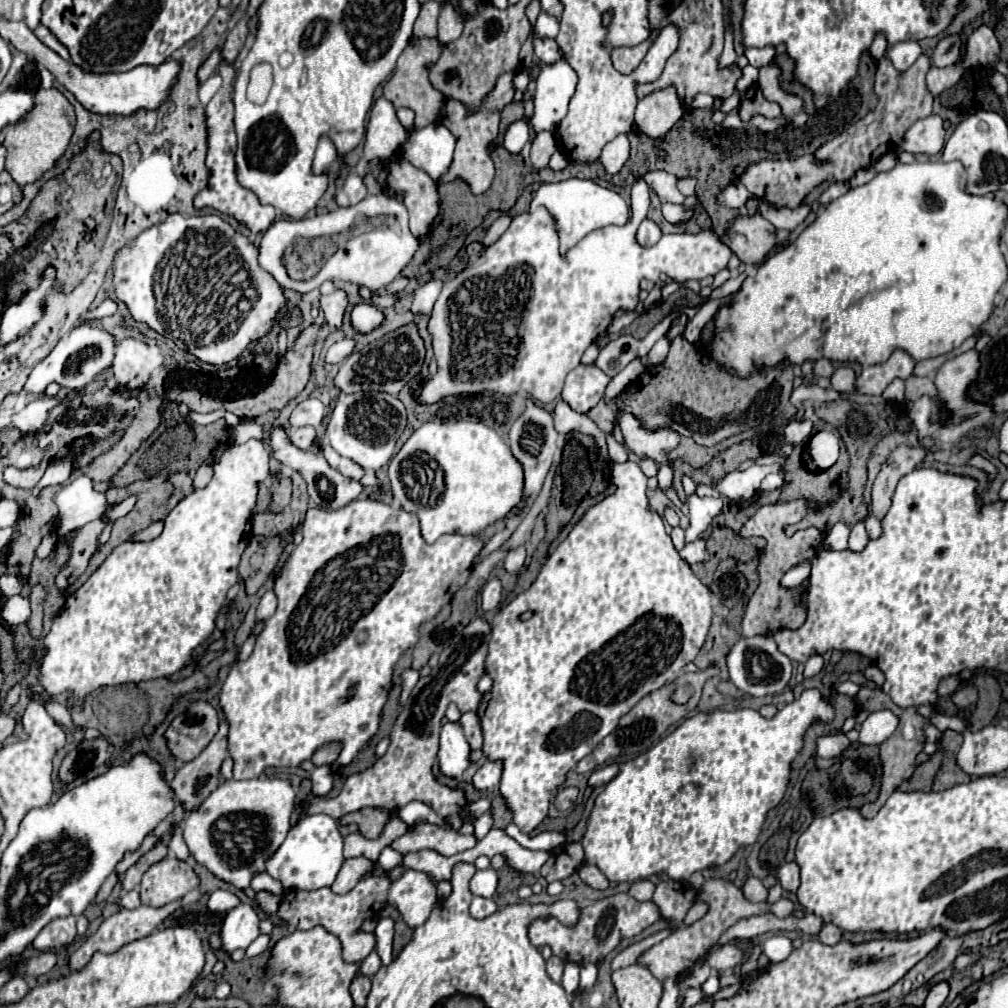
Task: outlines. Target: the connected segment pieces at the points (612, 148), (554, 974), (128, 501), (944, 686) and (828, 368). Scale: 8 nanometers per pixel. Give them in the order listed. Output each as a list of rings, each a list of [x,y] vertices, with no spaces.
[[[619,134],[615,136],[611,142],[605,144],[603,152],[601,152],[601,162],[607,170],[607,174],[617,174],[621,170],[621,166],[627,162],[627,136]]]
[[[551,956],[547,960],[547,974],[553,982],[561,982],[561,974],[563,974],[563,960],[559,960],[557,956]]]
[[[129,496],[129,498],[125,498],[123,502],[115,504],[115,506],[111,508],[111,520],[117,520],[119,516],[125,516],[133,506],[135,506],[135,496]]]
[[[949,676],[949,678],[943,678],[939,682],[939,688],[937,688],[937,694],[939,696],[945,696],[945,694],[953,694],[957,688],[959,688],[959,676]]]
[[[825,358],[815,360],[815,364],[813,364],[813,374],[815,374],[817,378],[819,378],[819,376],[829,378],[829,376],[833,374],[833,364],[831,364],[829,360],[825,360]]]

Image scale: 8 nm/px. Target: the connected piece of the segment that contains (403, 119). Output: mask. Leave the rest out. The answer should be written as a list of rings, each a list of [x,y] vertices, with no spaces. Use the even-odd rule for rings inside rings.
[[[399,108],[399,110],[397,110],[397,118],[399,118],[399,122],[401,122],[401,126],[403,126],[405,130],[413,130],[413,118],[415,118],[415,112],[413,112],[413,110],[409,110],[409,108]]]

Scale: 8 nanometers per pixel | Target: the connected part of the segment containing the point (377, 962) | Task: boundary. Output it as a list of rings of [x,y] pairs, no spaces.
[[[373,950],[373,952],[361,962],[361,968],[359,968],[359,974],[357,974],[357,976],[373,976],[379,968],[381,968],[381,958],[379,958],[377,950]]]

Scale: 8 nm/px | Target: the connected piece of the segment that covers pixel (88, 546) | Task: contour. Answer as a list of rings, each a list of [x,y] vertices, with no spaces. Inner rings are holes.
[[[93,520],[89,524],[85,524],[85,528],[81,528],[77,532],[77,538],[73,540],[73,554],[71,560],[67,562],[67,566],[59,572],[57,576],[57,586],[61,590],[69,588],[69,584],[73,584],[87,568],[91,556],[97,552],[99,548],[99,534],[105,528],[105,520]]]

